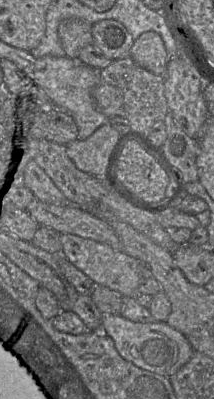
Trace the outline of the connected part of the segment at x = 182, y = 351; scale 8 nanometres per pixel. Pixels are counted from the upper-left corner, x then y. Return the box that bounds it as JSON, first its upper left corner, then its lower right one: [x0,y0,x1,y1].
[101,314,194,378]

